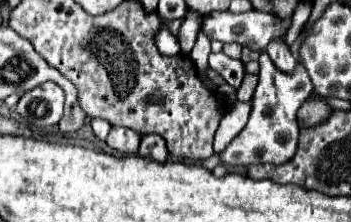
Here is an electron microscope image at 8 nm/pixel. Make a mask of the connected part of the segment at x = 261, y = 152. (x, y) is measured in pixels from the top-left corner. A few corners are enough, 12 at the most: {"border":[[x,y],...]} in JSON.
{"border":[[266,53],[228,165],[282,165],[298,149],[310,79]]}

